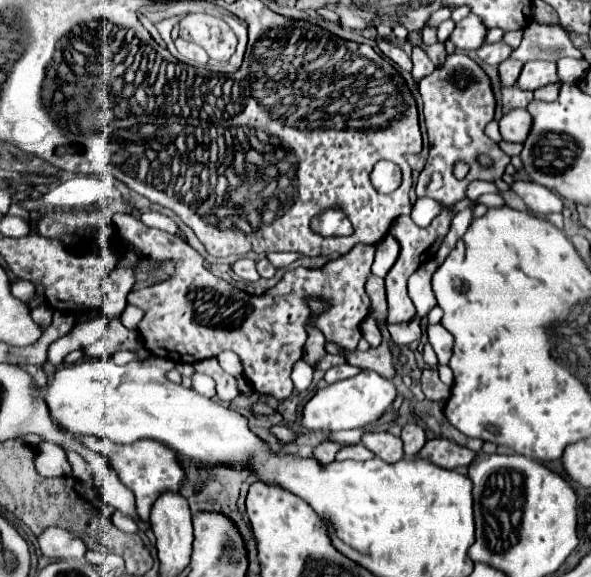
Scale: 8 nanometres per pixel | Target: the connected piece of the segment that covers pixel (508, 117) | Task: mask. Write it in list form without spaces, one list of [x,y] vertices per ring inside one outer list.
[[[512,109],[500,119],[500,133],[504,141],[524,143],[532,129],[532,117],[526,109]]]

